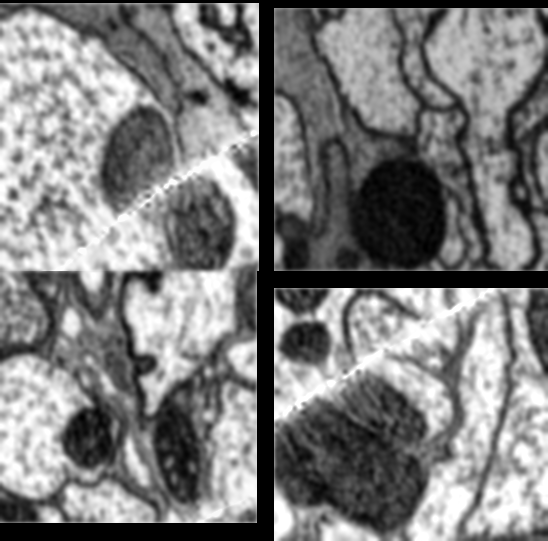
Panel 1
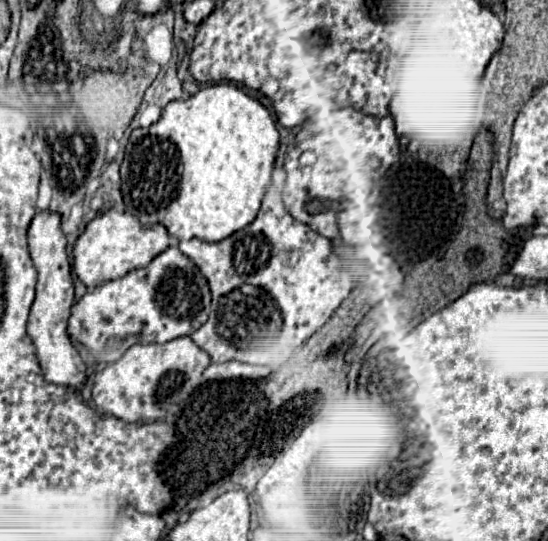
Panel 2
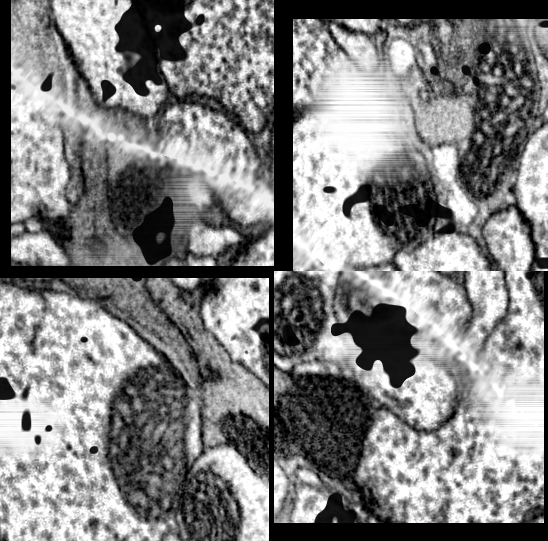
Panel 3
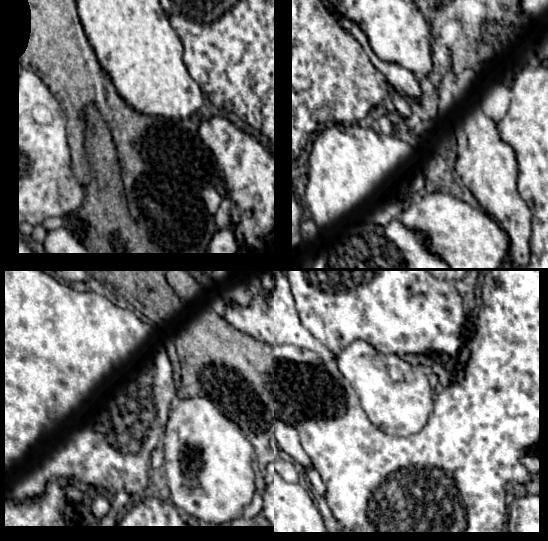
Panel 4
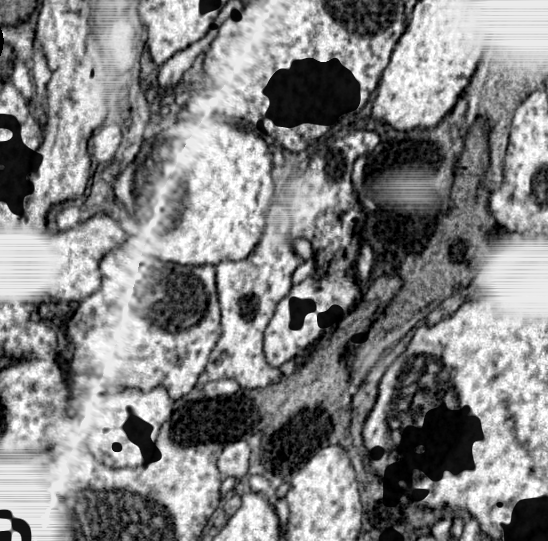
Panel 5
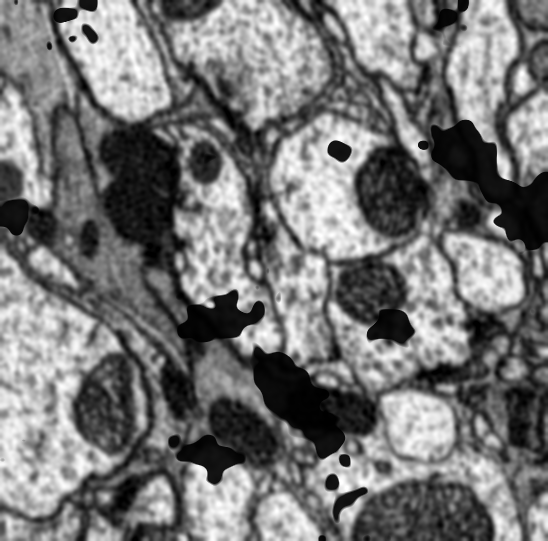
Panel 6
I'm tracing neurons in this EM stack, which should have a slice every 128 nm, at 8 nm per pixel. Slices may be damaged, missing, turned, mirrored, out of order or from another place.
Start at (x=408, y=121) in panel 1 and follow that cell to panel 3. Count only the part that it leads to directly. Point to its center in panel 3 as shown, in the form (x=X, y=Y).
(x=105, y=32)

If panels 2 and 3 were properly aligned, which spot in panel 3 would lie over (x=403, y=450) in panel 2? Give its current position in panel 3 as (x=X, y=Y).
(x=145, y=474)

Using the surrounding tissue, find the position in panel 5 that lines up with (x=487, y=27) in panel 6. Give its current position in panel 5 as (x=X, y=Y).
(x=64, y=19)

